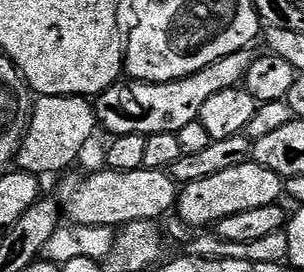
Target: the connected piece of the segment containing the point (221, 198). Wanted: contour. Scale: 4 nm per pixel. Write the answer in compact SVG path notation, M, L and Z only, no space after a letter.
M248 161L222 173L213 173L213 177L205 177L202 181L182 184L173 211L187 227L211 229L225 217L233 217L233 213L245 213L248 209L261 209L261 205L279 203L284 195L285 181L280 175L273 173L273 169Z

